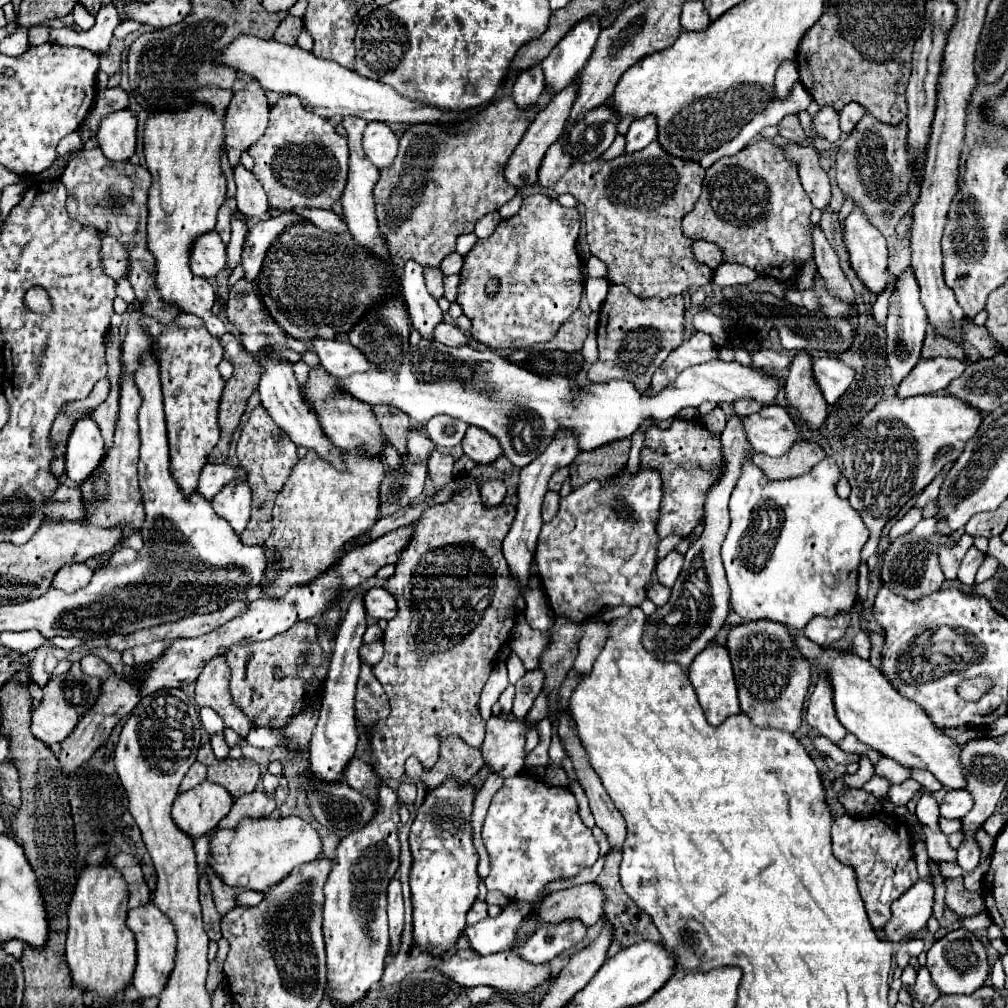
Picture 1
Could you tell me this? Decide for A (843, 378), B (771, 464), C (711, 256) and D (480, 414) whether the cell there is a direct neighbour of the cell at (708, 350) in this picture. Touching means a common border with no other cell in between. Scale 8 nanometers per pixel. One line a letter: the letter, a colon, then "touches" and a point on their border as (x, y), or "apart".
A: apart
B: apart
C: apart
D: touches (682, 371)

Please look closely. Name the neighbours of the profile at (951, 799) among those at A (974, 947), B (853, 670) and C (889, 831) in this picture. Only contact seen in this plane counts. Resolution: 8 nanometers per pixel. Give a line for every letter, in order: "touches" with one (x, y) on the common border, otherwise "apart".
A: apart
B: touches (957, 790)
C: apart

